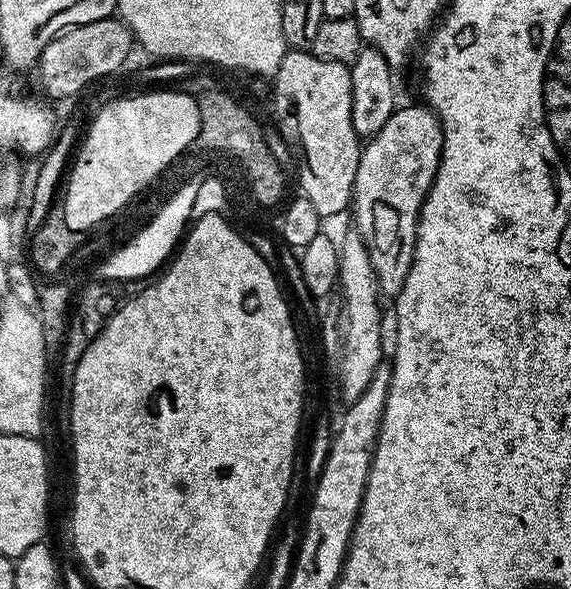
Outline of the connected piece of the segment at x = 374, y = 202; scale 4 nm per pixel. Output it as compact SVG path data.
M401 104L390 115L390 119L386 119L386 127L367 138L360 151L358 175L354 179L350 206L351 213L356 215L354 229L364 241L366 251L370 255L370 263L376 272L381 294L388 299L395 298L396 294L402 291L402 283L406 283L406 275L410 275L422 203L434 183L442 155L444 132L440 121L436 118L435 111L427 104L419 104Z

